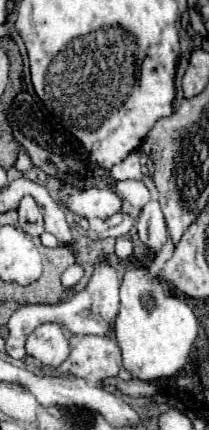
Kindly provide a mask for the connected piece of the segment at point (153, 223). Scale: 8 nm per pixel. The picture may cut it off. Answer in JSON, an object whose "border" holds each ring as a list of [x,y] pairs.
{"border":[[[150,200],[142,208],[136,228],[138,228],[140,240],[148,246],[150,252],[158,252],[164,246],[166,236],[168,236],[168,228],[166,228],[166,220],[164,220],[158,200]]]}

